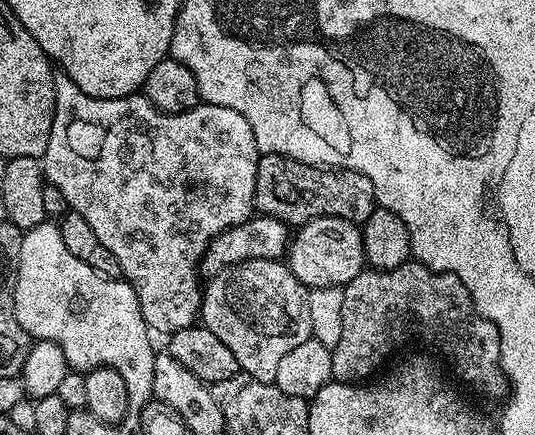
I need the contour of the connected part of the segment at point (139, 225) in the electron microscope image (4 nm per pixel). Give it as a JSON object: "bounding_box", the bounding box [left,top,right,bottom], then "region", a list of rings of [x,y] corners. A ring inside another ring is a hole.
{"bounding_box":[43,73,259,333],"region":[[[63,73],[54,78],[55,85],[55,117],[51,125],[51,141],[47,141],[47,149],[43,156],[45,168],[45,182],[54,186],[66,197],[68,210],[79,213],[79,217],[87,220],[95,237],[111,249],[115,261],[119,261],[119,269],[125,282],[135,289],[135,297],[139,297],[139,309],[143,313],[150,332],[165,331],[172,333],[184,327],[194,326],[198,322],[201,309],[203,283],[199,278],[199,264],[207,245],[219,233],[247,221],[254,214],[253,198],[255,197],[255,173],[259,152],[255,145],[255,133],[251,133],[251,125],[247,125],[247,117],[243,113],[235,113],[235,109],[223,109],[219,105],[201,103],[190,111],[177,111],[174,115],[167,115],[151,105],[144,94],[128,95],[122,99],[100,99],[91,97],[75,85]]]}

